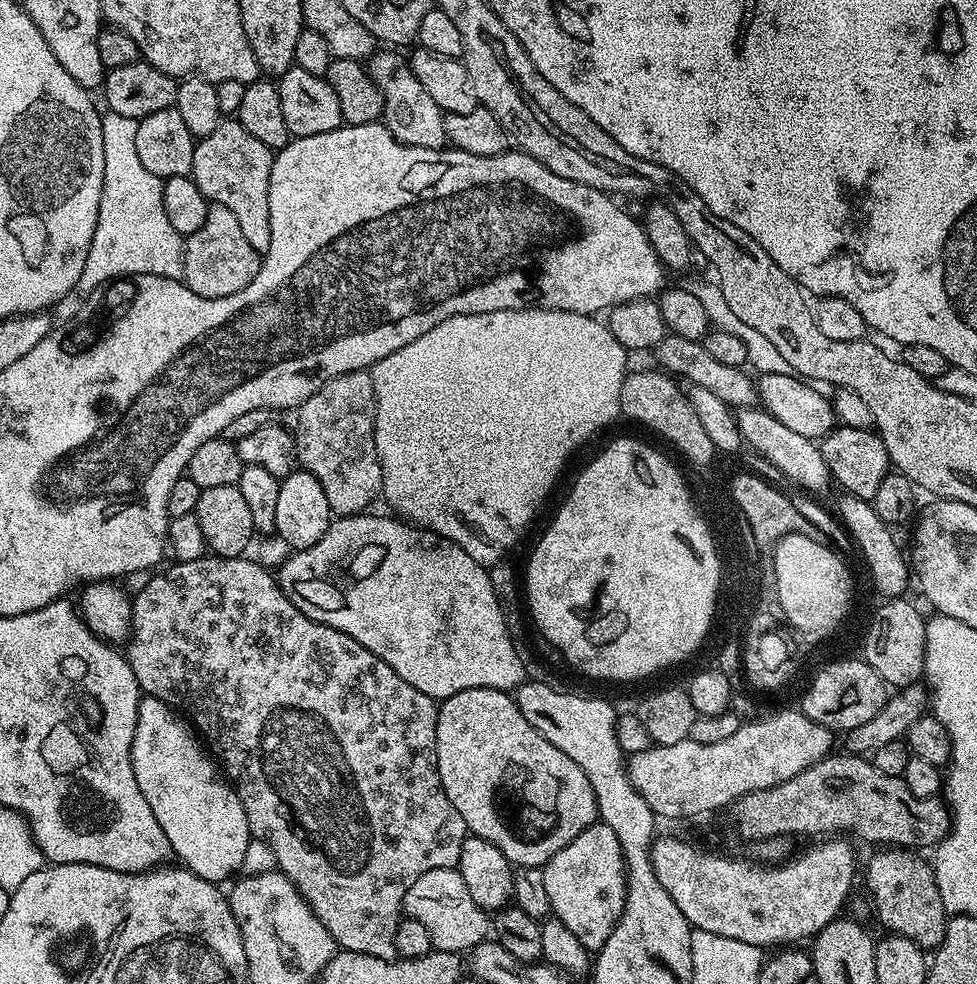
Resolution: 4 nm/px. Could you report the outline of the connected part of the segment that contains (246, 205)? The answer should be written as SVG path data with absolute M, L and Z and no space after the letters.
M224 118L213 132L196 140L191 175L208 201L226 206L226 210L234 213L238 226L242 226L242 235L254 250L262 254L270 246L268 187L273 159L273 149L258 142L258 138L248 133L239 120Z

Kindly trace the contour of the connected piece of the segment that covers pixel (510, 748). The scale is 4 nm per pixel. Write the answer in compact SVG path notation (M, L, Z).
M462 690L442 701L436 710L436 765L446 798L462 814L469 833L494 842L513 866L538 868L547 864L558 850L597 823L596 795L578 762L566 758L554 742L546 742L522 718L515 699L502 690Z

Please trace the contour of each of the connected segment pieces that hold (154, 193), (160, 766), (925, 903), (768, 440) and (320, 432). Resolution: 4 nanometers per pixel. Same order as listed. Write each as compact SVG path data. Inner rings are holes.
M105 111L100 117L102 122L102 158L106 158L104 181L102 182L102 202L98 206L98 226L94 226L94 238L90 242L90 254L86 254L86 266L82 266L79 291L91 294L105 284L126 276L154 274L162 278L180 280L184 274L184 240L170 226L166 218L166 206L162 206L164 181L150 174L138 158L134 142L138 135L139 120L125 118L122 114Z
M144 696L138 706L138 720L134 726L132 743L132 765L134 778L138 780L138 790L142 790L150 810L154 810L154 818L158 818L158 826L162 826L166 838L170 838L175 859L182 862L183 867L198 874L198 878L208 880L214 885L219 885L220 880L226 879L231 872L241 871L242 858L246 856L246 846L254 837L246 822L246 810L235 788L227 779L218 775L213 757L202 747L189 721L172 705L153 696Z
M884 846L868 860L868 869L863 869L862 884L872 895L872 908L880 924L893 936L910 938L919 948L935 950L946 934L949 914L942 906L942 894L938 894L936 873L921 853L899 846Z
M760 406L741 408L735 413L736 425L740 431L740 439L748 448L769 452L774 457L772 468L777 473L781 472L792 484L805 488L808 492L820 492L830 484L826 458L822 458L819 443L810 438L802 438L794 430L782 426L778 418L774 418L767 410Z
M371 371L342 374L333 380L327 380L322 387L306 402L295 409L296 428L296 463L303 471L314 474L322 491L326 494L326 502L330 502L333 513L337 517L355 516L363 513L372 504L375 496L381 495L384 487L382 466L378 462L378 450L374 442L374 417L376 414L376 395Z

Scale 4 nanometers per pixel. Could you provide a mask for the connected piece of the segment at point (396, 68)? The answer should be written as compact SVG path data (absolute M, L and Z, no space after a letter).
M377 50L372 53L366 67L372 75L372 81L384 99L382 123L388 127L390 134L403 144L419 148L443 148L448 135L444 129L445 113L441 112L438 102L422 90L422 82L414 78L414 70L407 59L399 56L396 50Z

